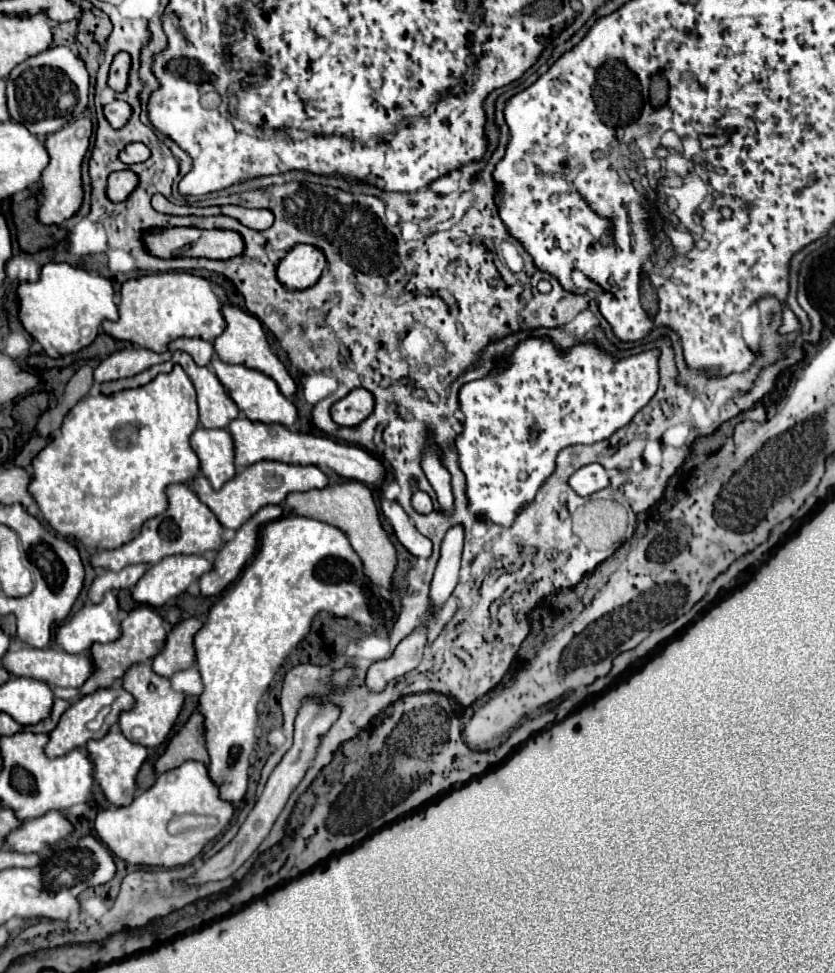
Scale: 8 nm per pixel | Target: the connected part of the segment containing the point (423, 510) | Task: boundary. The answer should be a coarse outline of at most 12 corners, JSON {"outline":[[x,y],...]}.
{"outline":[[426,492],[412,494],[412,506],[420,514],[432,510],[432,500]]}

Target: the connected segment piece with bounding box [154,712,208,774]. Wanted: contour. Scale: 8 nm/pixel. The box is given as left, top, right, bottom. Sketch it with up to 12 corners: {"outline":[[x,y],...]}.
{"outline":[[194,712],[154,762],[156,774],[186,760],[208,766],[202,716]]}

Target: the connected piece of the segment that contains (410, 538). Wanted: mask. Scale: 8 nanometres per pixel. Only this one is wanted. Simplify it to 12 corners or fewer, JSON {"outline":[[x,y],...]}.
{"outline":[[380,496],[398,542],[416,558],[430,556],[430,540],[408,514]]}

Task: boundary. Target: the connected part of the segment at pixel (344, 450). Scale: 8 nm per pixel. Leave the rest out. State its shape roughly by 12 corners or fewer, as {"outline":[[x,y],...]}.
{"outline":[[230,422],[236,468],[260,460],[328,466],[380,486],[384,466],[360,446],[294,434],[282,424]]}

